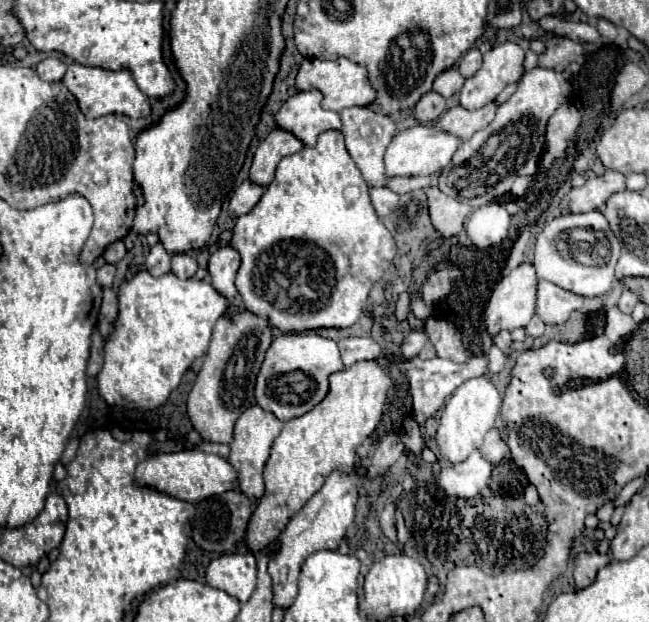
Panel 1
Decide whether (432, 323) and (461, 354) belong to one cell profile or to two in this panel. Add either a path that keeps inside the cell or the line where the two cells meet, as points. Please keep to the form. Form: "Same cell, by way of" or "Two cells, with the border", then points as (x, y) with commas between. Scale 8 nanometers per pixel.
Same cell, by way of (445, 334)

